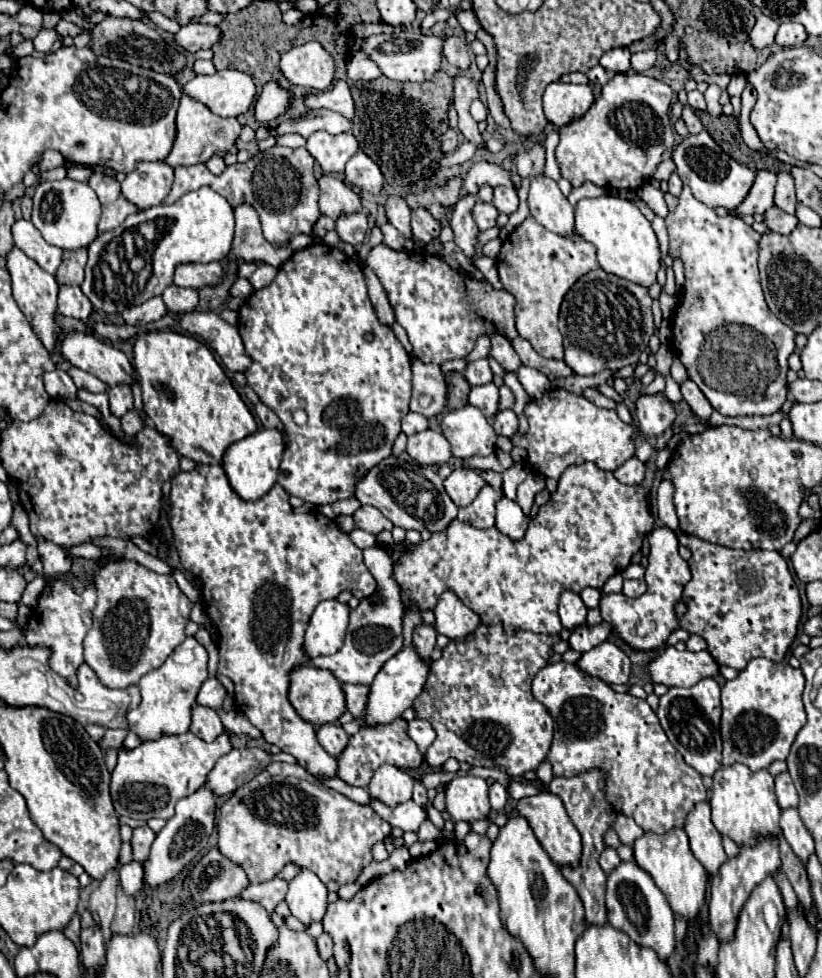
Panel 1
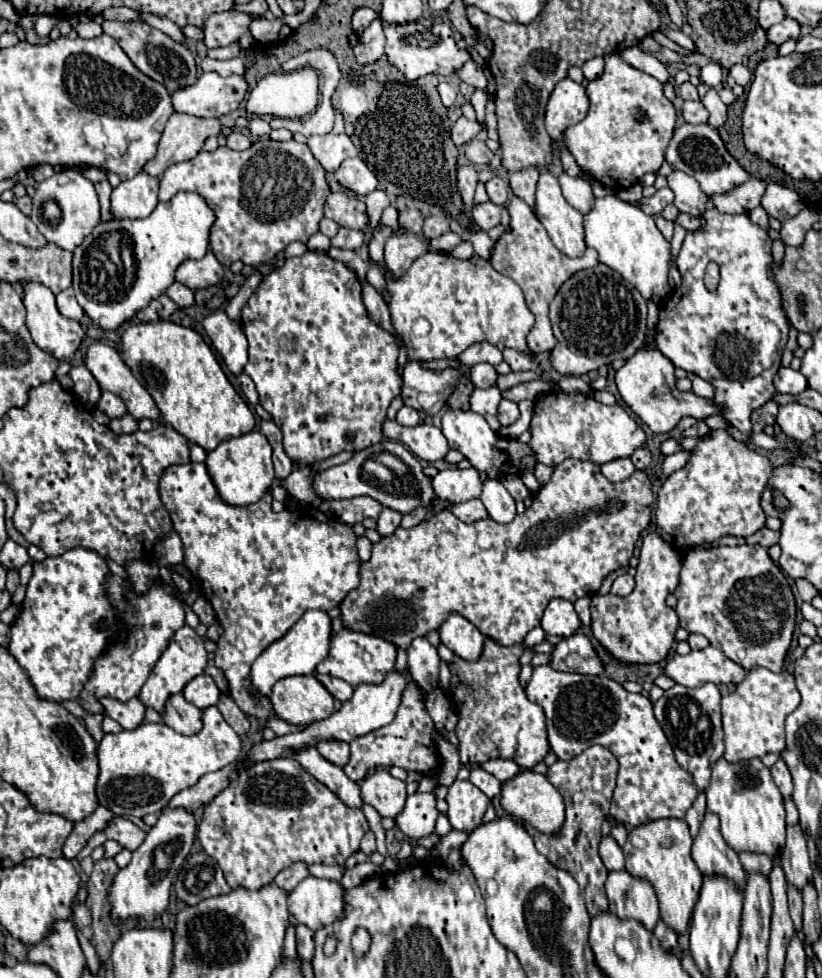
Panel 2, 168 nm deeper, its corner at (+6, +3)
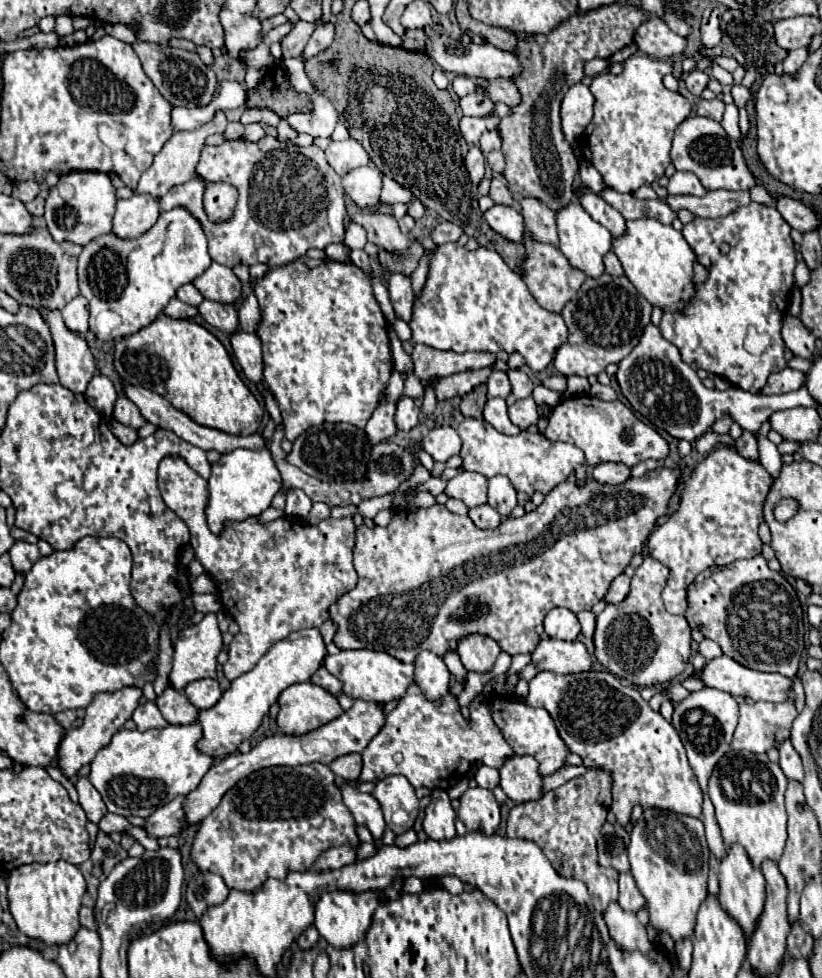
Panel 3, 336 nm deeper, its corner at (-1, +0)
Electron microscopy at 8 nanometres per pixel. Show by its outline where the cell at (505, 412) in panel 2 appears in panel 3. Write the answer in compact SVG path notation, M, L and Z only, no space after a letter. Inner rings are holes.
M524 398L524 400L518 400L516 404L512 404L508 408L508 416L510 416L512 424L516 424L522 430L528 428L530 424L536 424L540 418L536 402L532 398Z

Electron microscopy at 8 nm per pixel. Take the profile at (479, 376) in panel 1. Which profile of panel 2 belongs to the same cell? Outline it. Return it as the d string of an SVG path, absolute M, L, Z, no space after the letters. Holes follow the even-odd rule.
M477 363L471 367L471 381L479 389L489 389L497 381L497 371L489 363Z

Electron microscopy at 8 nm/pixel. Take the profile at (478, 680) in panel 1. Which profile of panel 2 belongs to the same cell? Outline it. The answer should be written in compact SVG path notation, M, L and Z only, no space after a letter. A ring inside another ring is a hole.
M487 639L483 655L477 663L469 663L469 661L455 657L455 661L449 665L451 669L449 695L459 713L459 725L455 731L457 731L459 745L461 745L461 765L471 767L471 765L479 765L481 761L487 761L489 757L509 757L521 769L531 769L537 763L541 763L545 755L551 751L549 741L547 741L547 729L545 729L545 713L537 703L531 703L527 699L525 689L521 687L517 679L521 653L523 653L521 645L501 647L493 639Z

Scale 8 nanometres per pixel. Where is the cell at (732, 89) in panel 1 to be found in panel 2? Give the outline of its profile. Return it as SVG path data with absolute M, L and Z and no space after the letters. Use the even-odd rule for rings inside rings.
M733 65L731 69L729 69L729 73L731 73L731 77L739 83L739 85L747 85L749 83L749 79L751 79L751 71L745 67L745 65Z

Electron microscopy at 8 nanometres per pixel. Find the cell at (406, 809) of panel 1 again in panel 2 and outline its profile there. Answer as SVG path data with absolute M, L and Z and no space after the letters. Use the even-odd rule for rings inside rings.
M435 791L409 795L405 809L403 809L401 815L397 815L395 823L411 839L427 837L427 835L433 833L435 821L437 821L437 815L439 815L435 803L437 803Z

